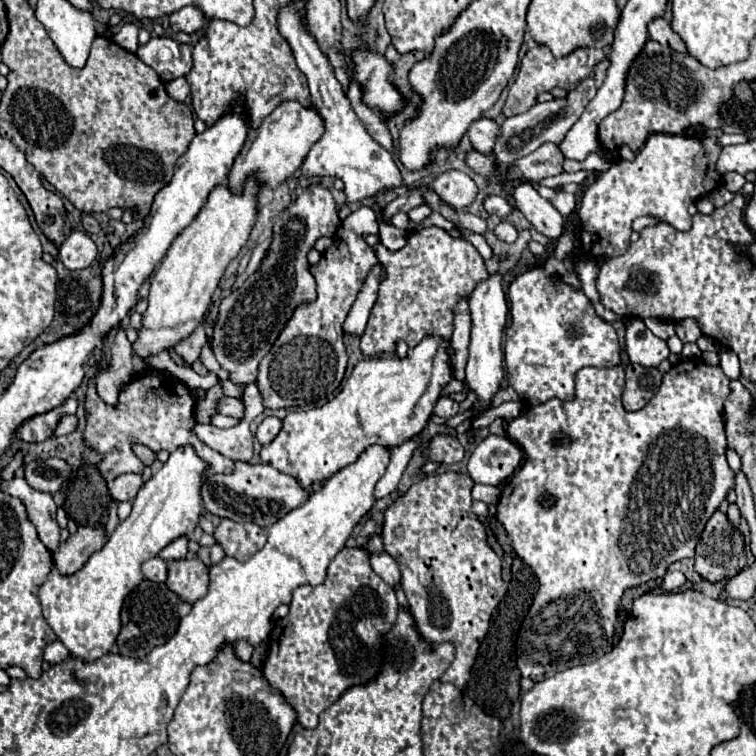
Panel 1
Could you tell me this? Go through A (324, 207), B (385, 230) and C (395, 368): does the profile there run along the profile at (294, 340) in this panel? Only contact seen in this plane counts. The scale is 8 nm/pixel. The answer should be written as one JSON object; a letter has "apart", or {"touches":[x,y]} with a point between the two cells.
{"A":{"touches":[288,319]},"B":{"touches":[378,225]},"C":{"touches":[302,408]}}

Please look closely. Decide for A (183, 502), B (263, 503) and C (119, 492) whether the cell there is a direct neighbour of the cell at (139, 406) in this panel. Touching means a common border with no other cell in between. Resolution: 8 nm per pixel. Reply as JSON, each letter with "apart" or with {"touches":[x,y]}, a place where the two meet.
{"A":{"touches":[196,453]},"B":{"touches":[221,473]},"C":{"touches":[124,474]}}

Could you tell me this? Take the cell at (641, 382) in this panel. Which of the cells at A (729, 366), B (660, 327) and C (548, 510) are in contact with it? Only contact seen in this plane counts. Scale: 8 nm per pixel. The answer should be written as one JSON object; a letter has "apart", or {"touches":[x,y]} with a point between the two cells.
{"A":"apart","B":"apart","C":{"touches":[623,391]}}

